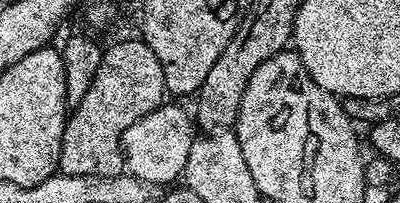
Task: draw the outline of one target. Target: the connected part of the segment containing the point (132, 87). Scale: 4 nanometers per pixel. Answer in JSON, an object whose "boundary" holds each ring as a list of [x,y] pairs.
{"boundary":[[[142,39],[135,41],[119,41],[116,45],[107,45],[103,51],[101,67],[97,67],[97,75],[93,75],[93,87],[85,91],[85,99],[70,110],[67,118],[67,130],[63,132],[61,155],[58,172],[69,175],[85,175],[86,177],[116,177],[124,172],[123,136],[141,115],[149,115],[157,106],[165,101],[165,75],[161,71],[161,63],[157,63],[157,55],[149,51]]]}

